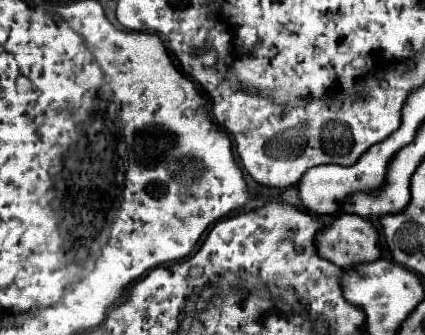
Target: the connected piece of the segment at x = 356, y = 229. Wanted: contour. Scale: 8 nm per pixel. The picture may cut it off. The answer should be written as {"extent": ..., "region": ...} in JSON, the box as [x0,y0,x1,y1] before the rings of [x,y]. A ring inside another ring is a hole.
{"extent":[316,213,380,267],"region":[[[350,213],[336,215],[332,223],[320,229],[316,235],[316,247],[320,257],[338,267],[380,259],[376,229],[370,221]]]}

